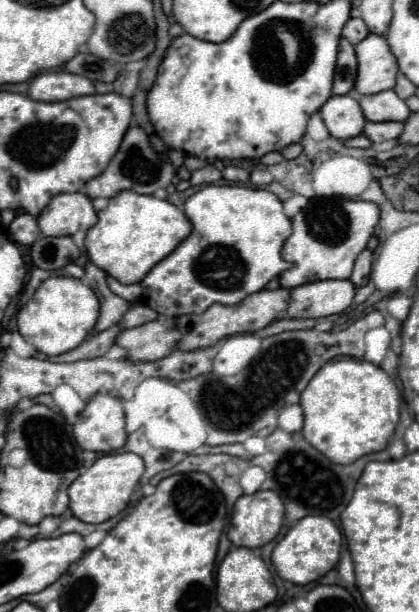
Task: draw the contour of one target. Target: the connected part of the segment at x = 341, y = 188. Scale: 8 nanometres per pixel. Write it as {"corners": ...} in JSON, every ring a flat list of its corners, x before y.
{"corners":[[334,157,314,171,314,191,318,197,356,199,372,181,370,165,354,157]]}

